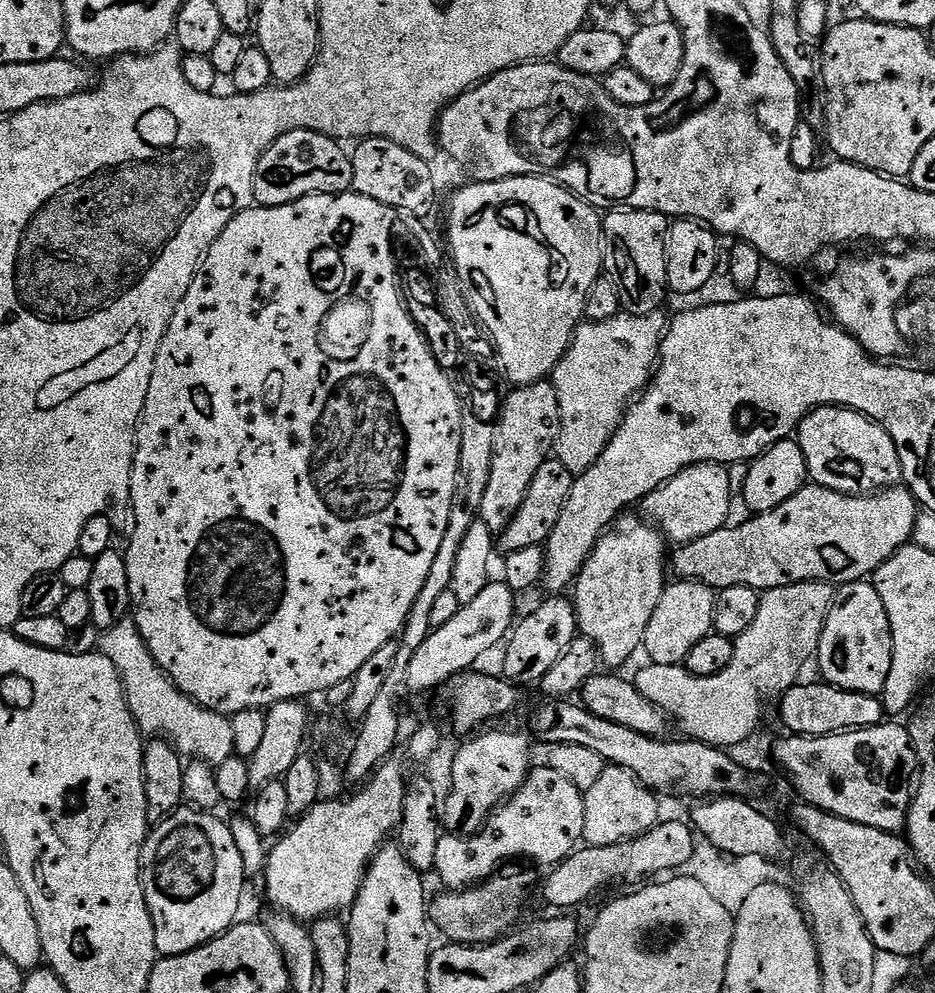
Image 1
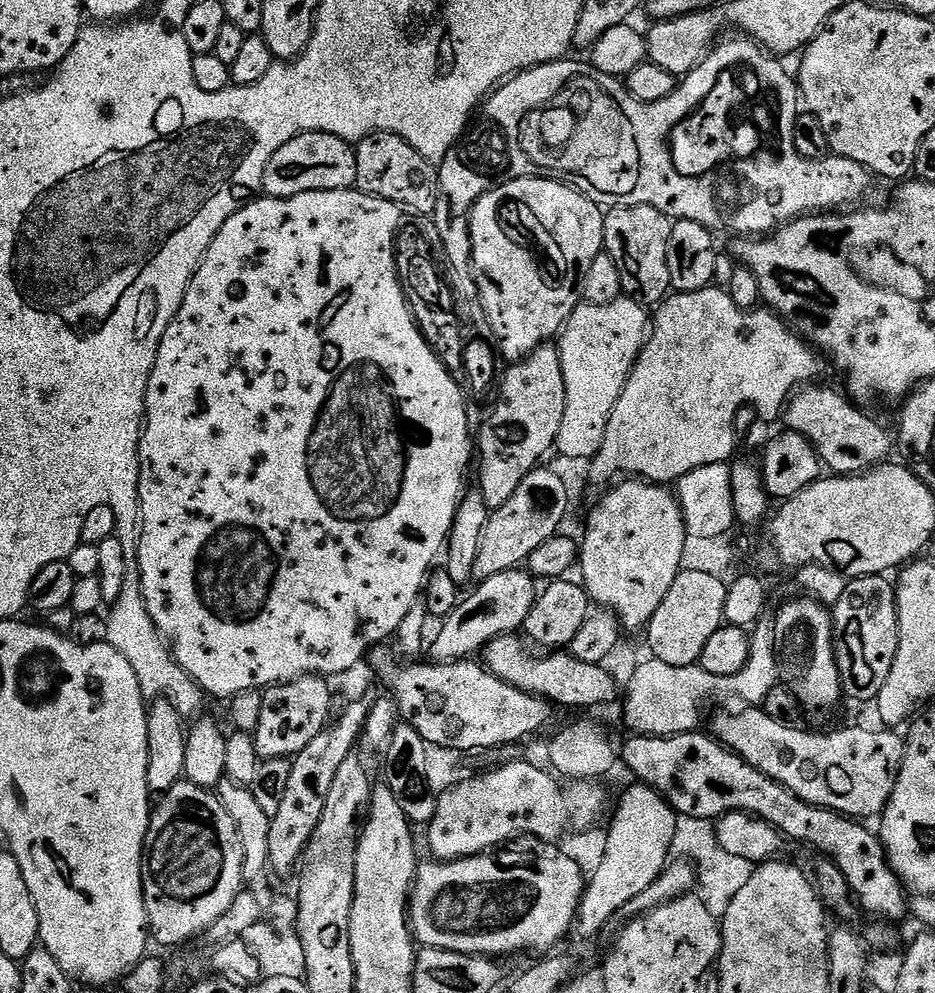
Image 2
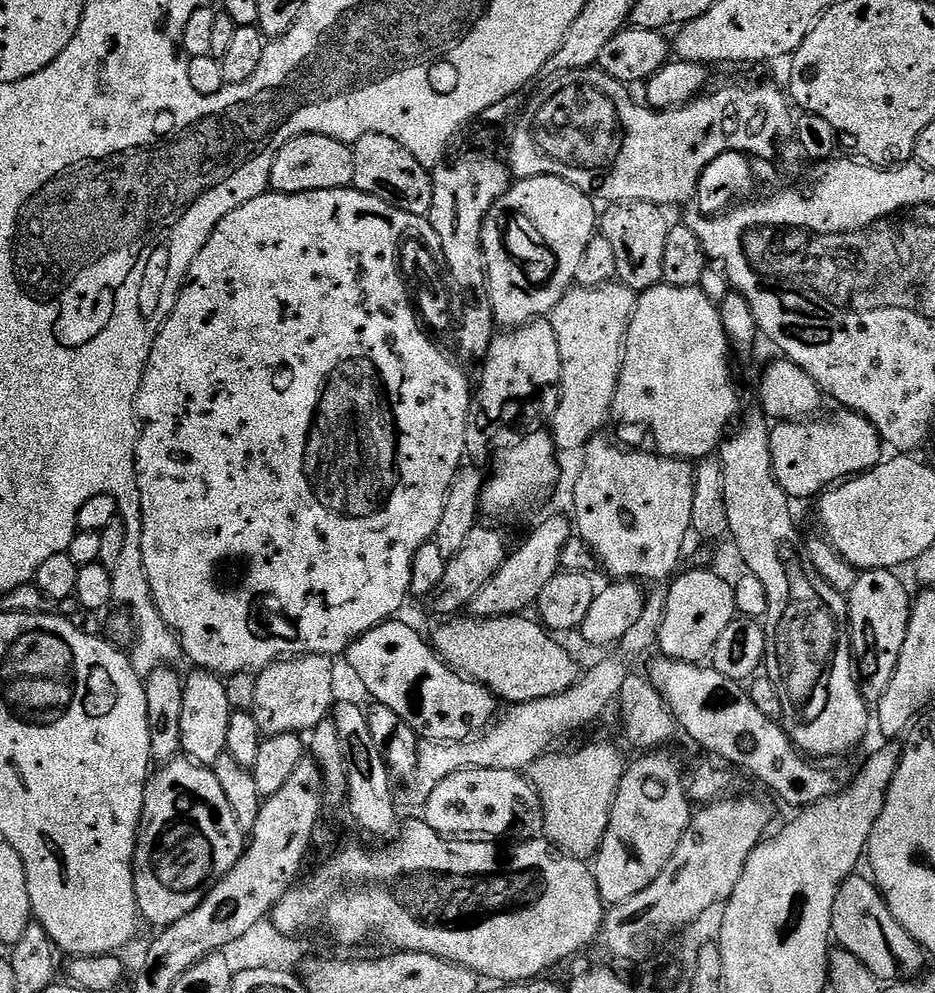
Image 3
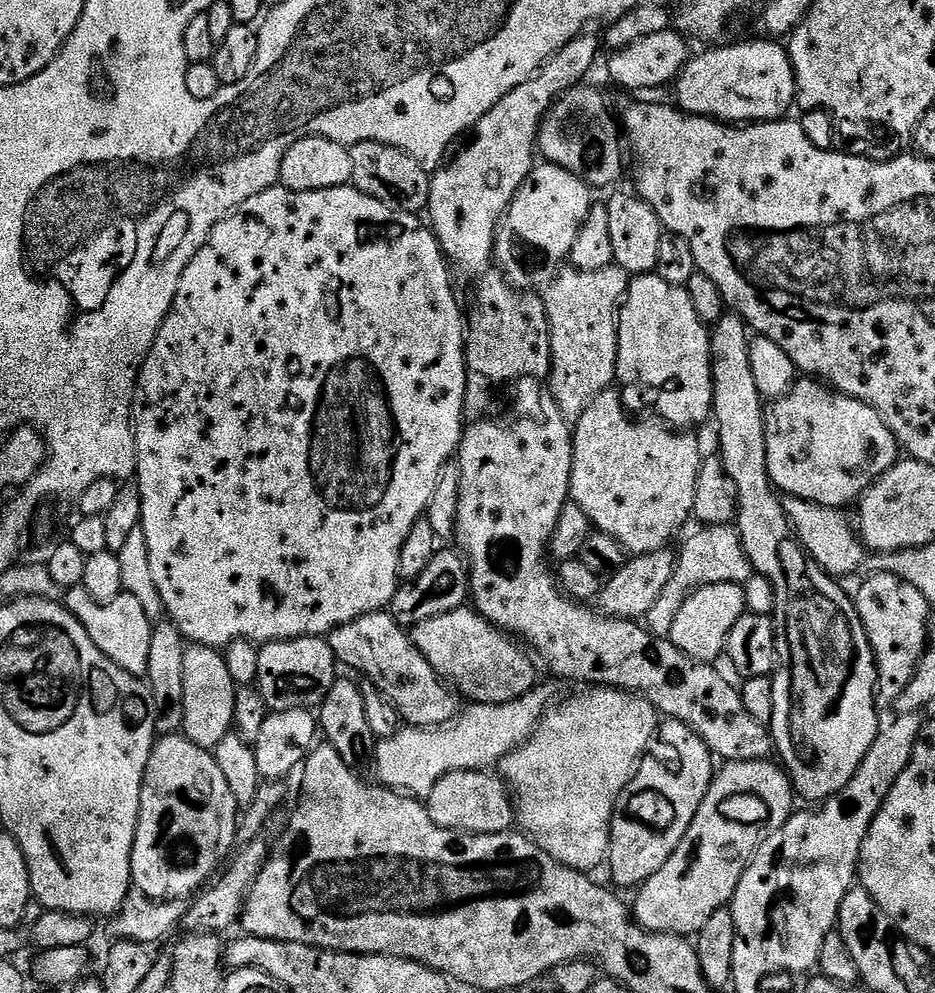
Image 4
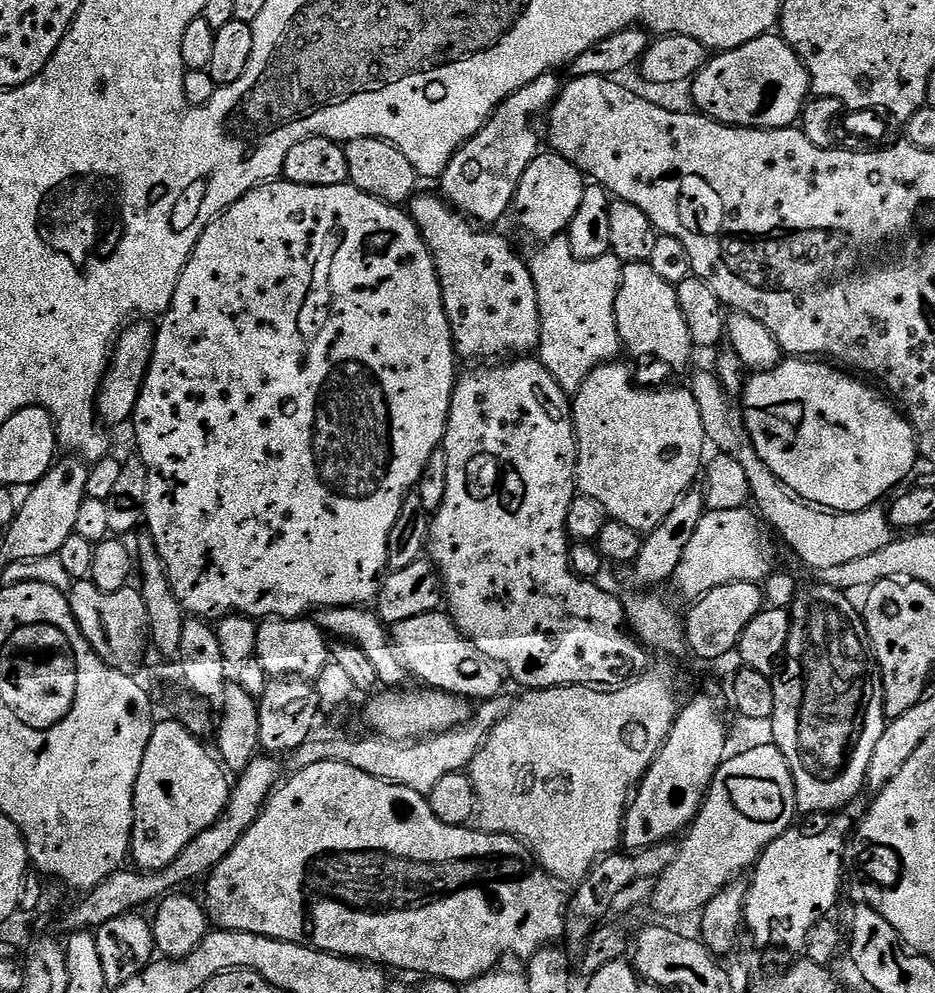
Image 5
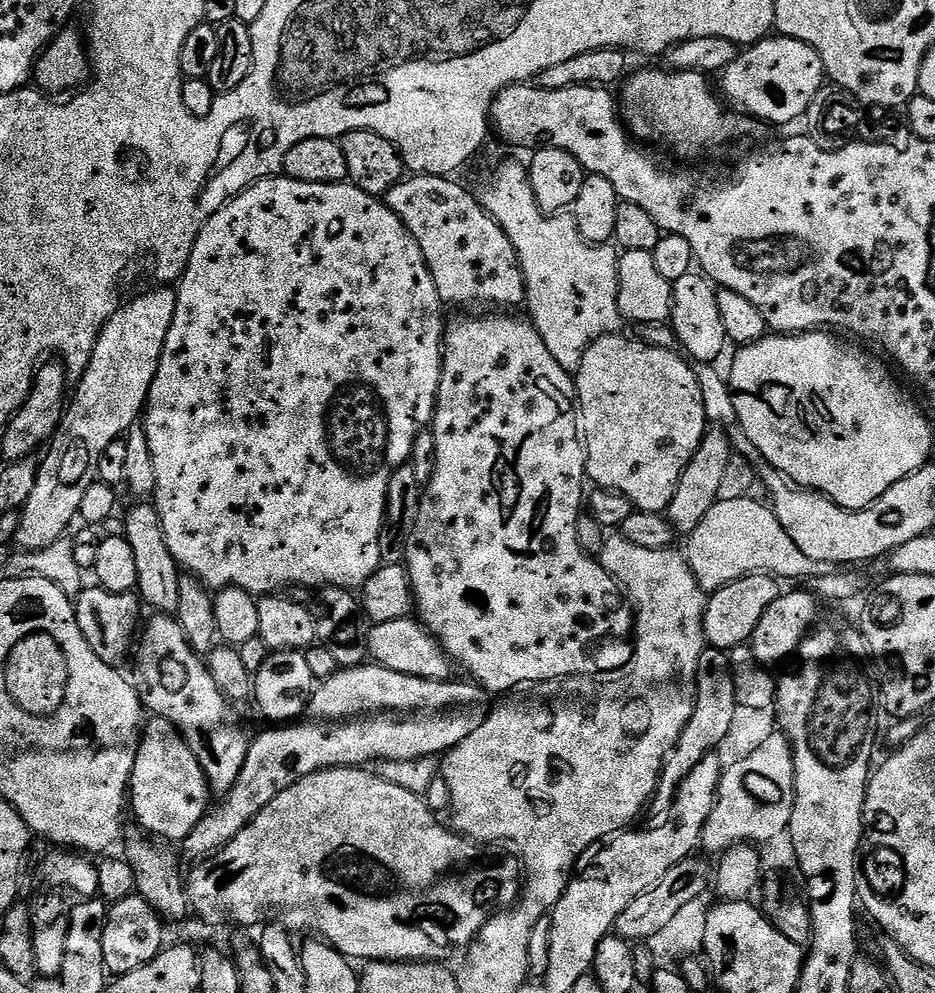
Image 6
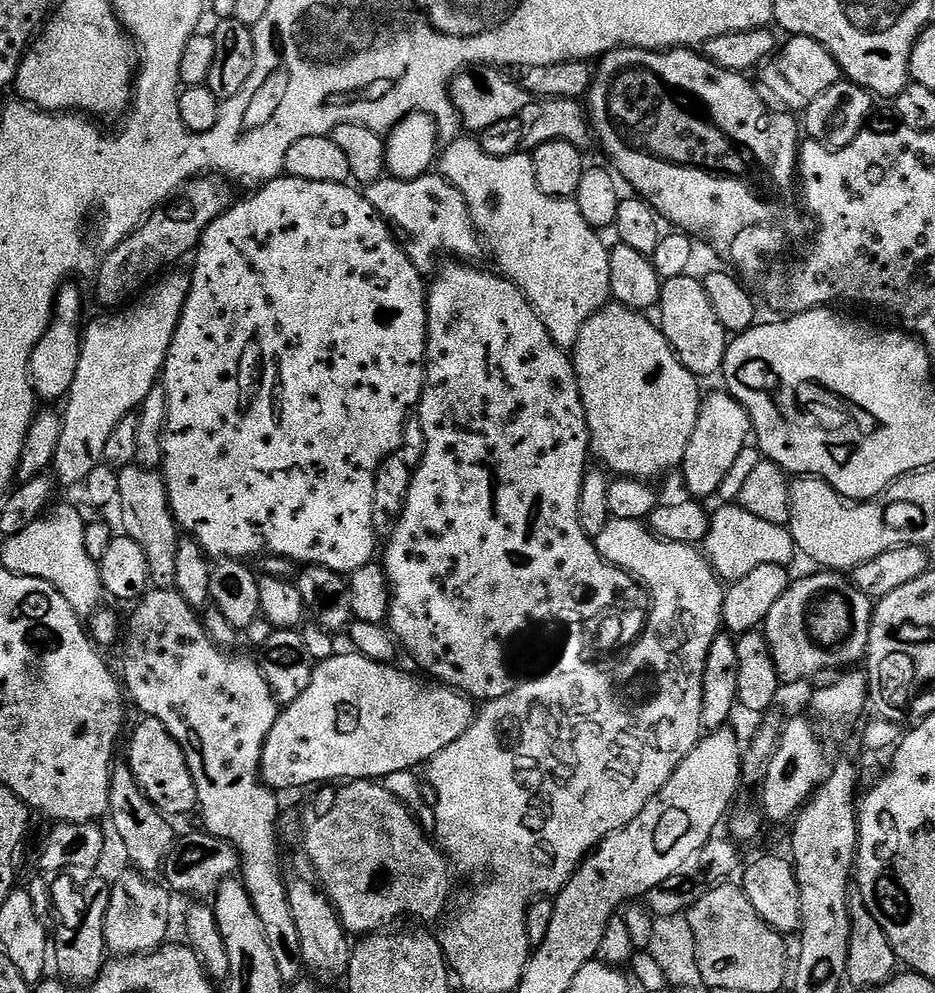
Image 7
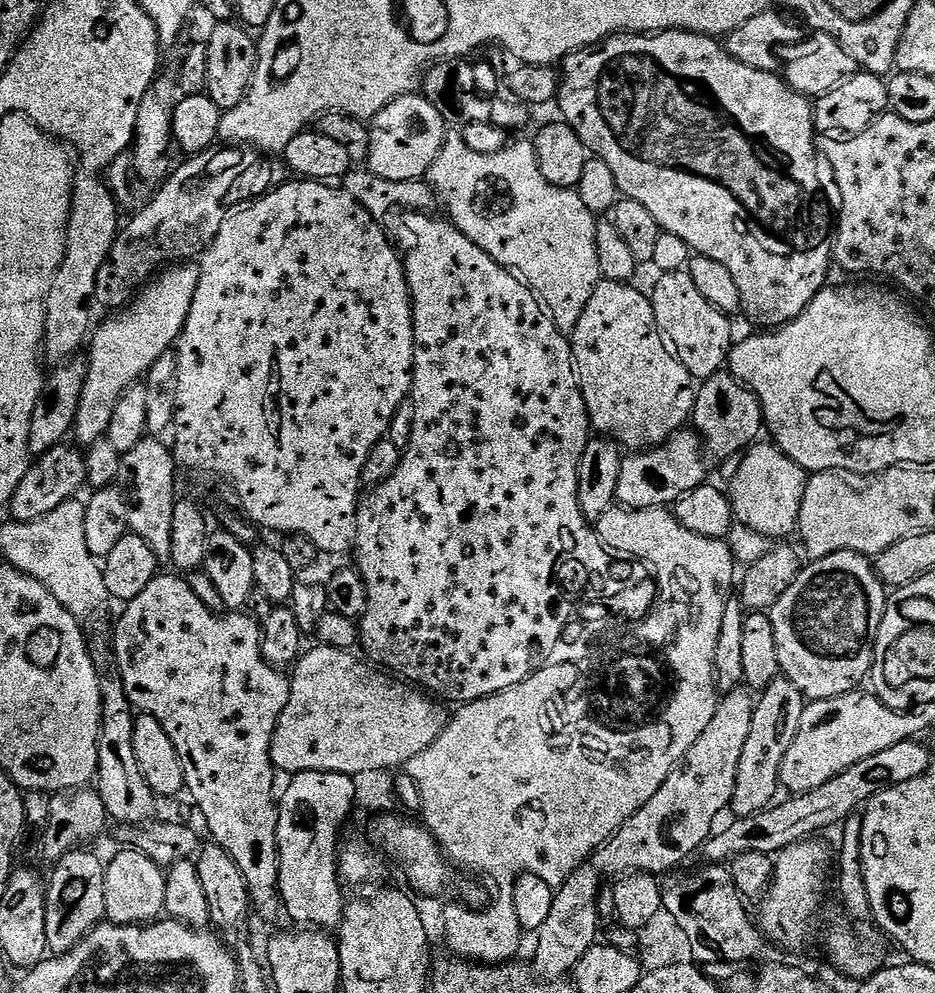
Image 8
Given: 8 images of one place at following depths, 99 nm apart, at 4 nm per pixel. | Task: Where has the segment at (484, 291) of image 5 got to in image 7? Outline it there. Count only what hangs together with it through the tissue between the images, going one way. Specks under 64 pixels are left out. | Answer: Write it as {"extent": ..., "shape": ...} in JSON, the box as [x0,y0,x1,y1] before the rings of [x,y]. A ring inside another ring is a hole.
{"extent":[363,174,482,274],"shape":[[[386,174],[378,182],[367,185],[363,193],[379,216],[383,216],[389,225],[400,227],[412,239],[406,244],[406,251],[413,266],[422,274],[433,271],[432,263],[443,252],[448,258],[460,262],[475,261],[480,248],[482,252],[480,234],[470,218],[466,198],[439,174],[419,176],[413,180],[399,180],[397,176]]]}

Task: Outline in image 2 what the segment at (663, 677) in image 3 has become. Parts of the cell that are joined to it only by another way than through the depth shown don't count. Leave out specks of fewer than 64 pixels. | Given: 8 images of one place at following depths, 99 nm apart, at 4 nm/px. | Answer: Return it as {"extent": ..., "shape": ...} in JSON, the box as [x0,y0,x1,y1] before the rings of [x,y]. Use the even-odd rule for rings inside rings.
{"extent":[710,706,905,818],"shape":[[[744,706],[739,710],[741,712],[718,713],[712,720],[710,732],[725,748],[750,762],[754,770],[762,770],[762,774],[774,778],[774,782],[786,786],[794,794],[798,794],[798,798],[819,808],[829,808],[831,812],[839,812],[849,818],[876,818],[883,813],[888,799],[894,794],[896,779],[904,761],[905,741],[899,731],[840,728],[837,732],[803,732],[800,726],[774,722],[774,718],[770,718],[770,714],[766,714],[763,707]]]}

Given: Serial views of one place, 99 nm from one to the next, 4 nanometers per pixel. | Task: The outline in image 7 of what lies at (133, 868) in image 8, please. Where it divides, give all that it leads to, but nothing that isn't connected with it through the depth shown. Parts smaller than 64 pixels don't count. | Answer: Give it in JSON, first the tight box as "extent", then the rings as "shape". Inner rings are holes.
{"extent":[104,870,173,957],"shape":[[[127,870],[115,881],[111,881],[110,906],[106,910],[104,923],[104,947],[113,957],[142,956],[155,952],[169,939],[168,927],[172,924],[172,899],[173,893],[163,883],[155,884],[155,879],[149,878],[143,872]]]}

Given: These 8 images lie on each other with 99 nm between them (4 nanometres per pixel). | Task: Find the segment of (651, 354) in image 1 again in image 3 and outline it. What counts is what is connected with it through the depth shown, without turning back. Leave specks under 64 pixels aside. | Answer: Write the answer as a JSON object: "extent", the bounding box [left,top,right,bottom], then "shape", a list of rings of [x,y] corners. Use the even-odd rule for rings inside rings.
{"extent":[550,282,637,453],"shape":[[[609,282],[596,288],[573,286],[550,313],[562,358],[560,401],[550,418],[550,435],[561,453],[579,453],[601,431],[600,423],[611,413],[624,335],[636,305],[637,293],[627,287],[631,288],[624,282]]]}

